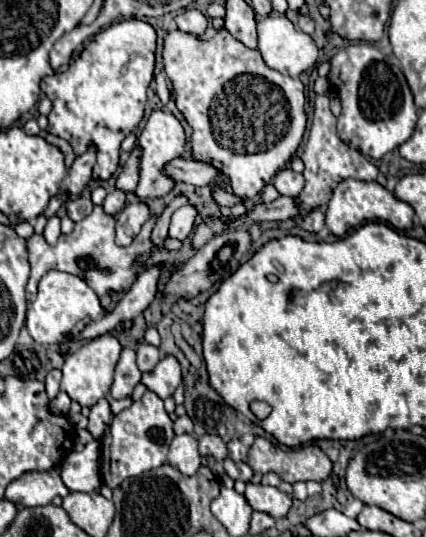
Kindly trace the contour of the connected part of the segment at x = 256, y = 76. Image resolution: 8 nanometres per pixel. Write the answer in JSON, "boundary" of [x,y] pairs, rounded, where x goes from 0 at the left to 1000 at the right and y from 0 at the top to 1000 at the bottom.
{"boundary":[[[519,54],[500,73],[472,76],[430,58],[397,58],[383,73],[387,136],[411,162],[411,192],[448,236],[448,281],[462,300],[495,304],[538,330],[542,352],[556,367],[573,367],[570,382],[585,391],[615,378],[617,348],[636,341],[646,322],[664,315],[692,289],[721,233],[711,155],[622,121],[603,91],[580,91],[547,73],[533,54]]]}

